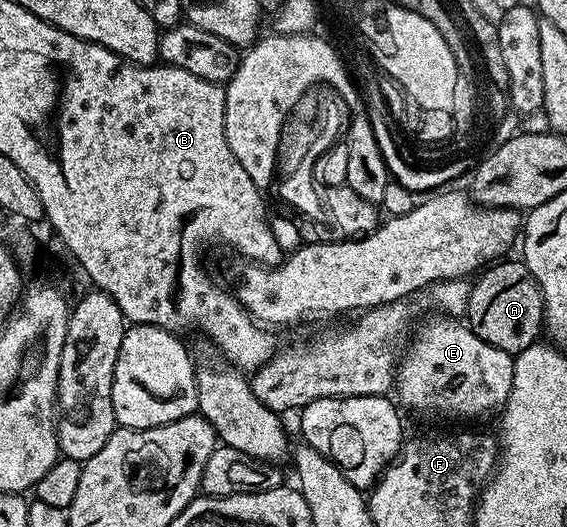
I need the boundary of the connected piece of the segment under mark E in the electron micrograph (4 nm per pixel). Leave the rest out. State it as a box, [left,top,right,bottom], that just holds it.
[396,315,513,421]

